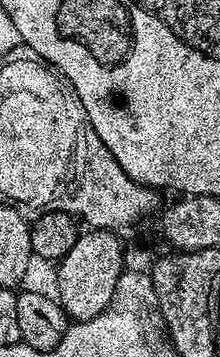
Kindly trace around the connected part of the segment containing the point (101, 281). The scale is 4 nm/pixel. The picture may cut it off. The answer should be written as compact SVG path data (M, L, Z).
M89 228L85 232L77 236L73 248L57 264L56 297L68 317L75 322L92 320L108 310L116 296L118 277L125 268L126 249L115 230Z

